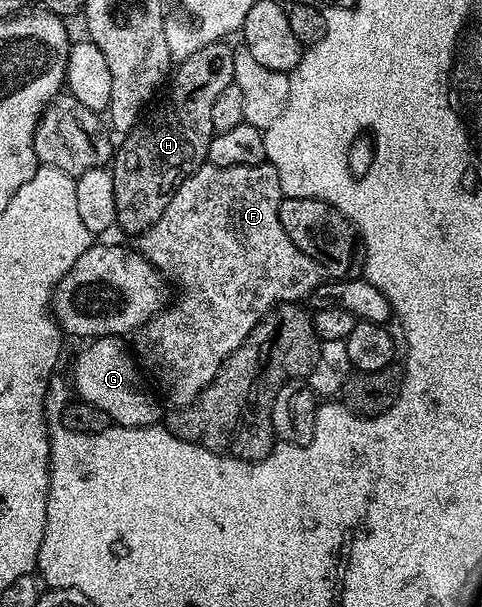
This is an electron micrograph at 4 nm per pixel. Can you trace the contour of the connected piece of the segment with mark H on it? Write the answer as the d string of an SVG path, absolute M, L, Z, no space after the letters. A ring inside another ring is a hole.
M213 41L210 45L200 47L196 55L188 55L173 70L172 80L169 82L170 94L166 97L166 102L147 119L146 125L139 123L127 132L117 146L112 158L112 172L115 183L116 201L116 221L117 228L122 228L126 233L140 235L148 231L164 215L164 207L172 203L172 195L184 183L188 175L192 175L201 165L207 164L206 156L210 140L214 138L214 128L212 127L212 106L216 103L220 91L224 87L234 84L234 54L233 48L229 49L222 41Z

